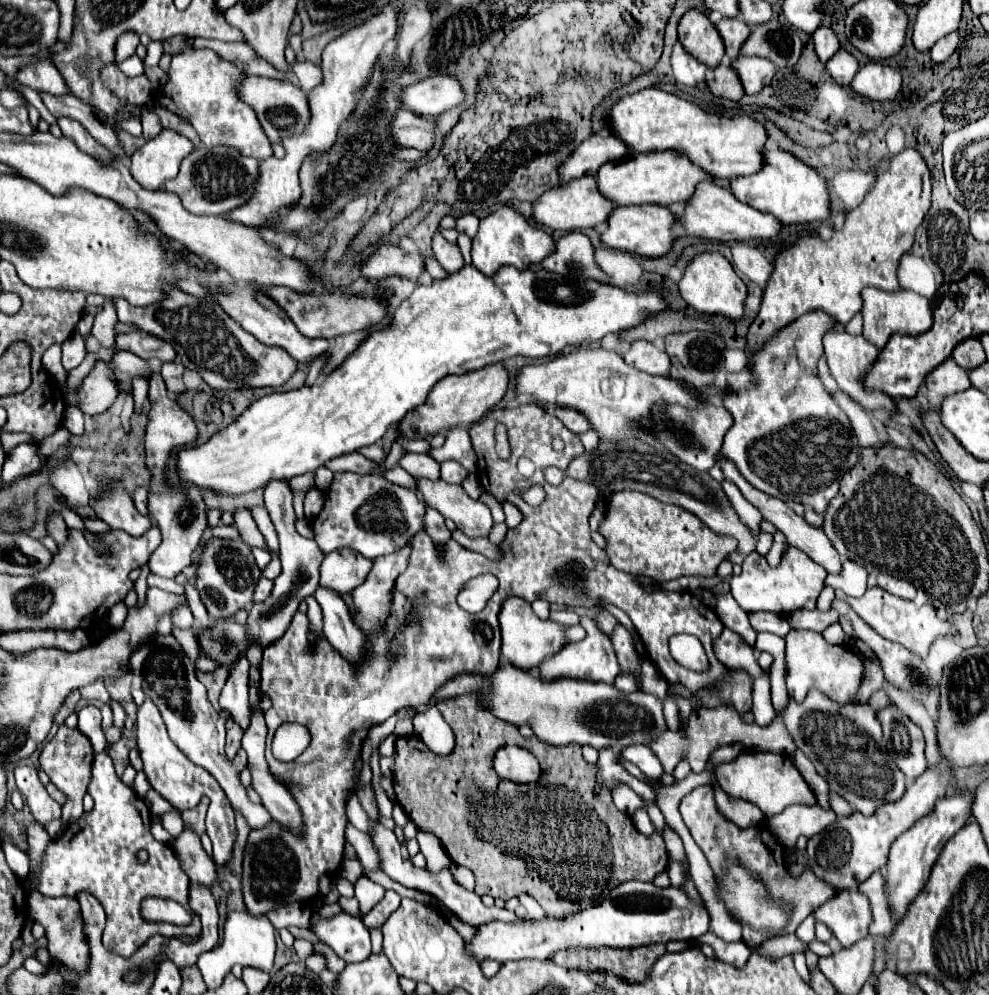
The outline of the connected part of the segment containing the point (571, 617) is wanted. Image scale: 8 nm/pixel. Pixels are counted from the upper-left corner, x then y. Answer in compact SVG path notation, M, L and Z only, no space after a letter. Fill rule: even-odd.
M560 610L560 612L550 612L550 620L562 624L562 626L572 626L572 624L578 624L580 618L578 614L574 612L566 612L566 610Z

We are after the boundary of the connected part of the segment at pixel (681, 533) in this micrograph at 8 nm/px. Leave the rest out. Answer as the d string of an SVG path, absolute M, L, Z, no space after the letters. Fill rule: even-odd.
M620 490L612 494L606 518L600 524L600 534L608 540L606 552L612 566L636 576L648 576L658 584L690 574L714 576L718 564L738 548L736 540L718 536L692 512L636 490Z

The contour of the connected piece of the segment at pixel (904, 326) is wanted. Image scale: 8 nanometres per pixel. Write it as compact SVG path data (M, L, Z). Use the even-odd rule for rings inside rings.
M864 288L862 290L862 300L864 300L864 308L862 308L864 338L868 342L876 344L880 350L886 346L886 342L894 334L916 336L916 334L928 332L928 328L932 326L930 300L912 292L912 290L898 288L896 292L886 292L886 290L880 290L880 288Z

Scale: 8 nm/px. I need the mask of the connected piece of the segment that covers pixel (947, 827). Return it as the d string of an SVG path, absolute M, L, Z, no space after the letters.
M960 792L958 796L944 796L936 804L932 814L924 816L908 832L904 832L900 838L896 838L892 842L890 854L888 854L888 864L886 864L888 874L886 874L884 892L886 892L886 900L888 900L888 908L890 908L894 924L898 924L902 920L902 916L908 912L910 904L914 902L914 898L922 892L922 888L930 876L930 868L936 862L946 840L968 822L970 804L972 804L972 794L968 794L968 792Z

